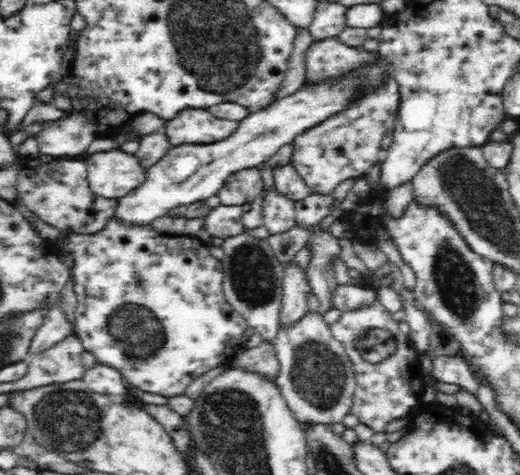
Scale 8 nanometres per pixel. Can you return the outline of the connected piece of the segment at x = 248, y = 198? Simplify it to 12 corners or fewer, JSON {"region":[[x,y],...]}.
{"region":[[259,168],[225,179],[216,195],[223,205],[252,202],[261,195]]}

